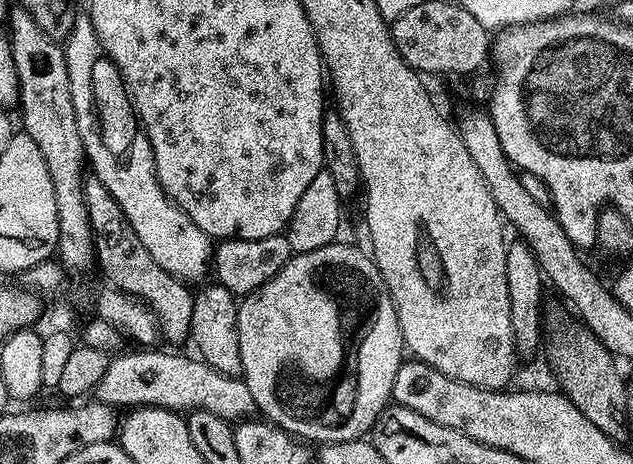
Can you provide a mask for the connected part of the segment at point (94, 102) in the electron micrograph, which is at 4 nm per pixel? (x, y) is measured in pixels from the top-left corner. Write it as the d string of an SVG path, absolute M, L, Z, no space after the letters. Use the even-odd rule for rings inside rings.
M76 19L73 30L67 35L63 44L63 53L69 66L69 86L73 94L73 110L77 114L77 130L81 134L83 143L83 155L90 171L113 194L117 206L125 214L129 226L133 226L133 234L137 234L137 239L141 241L141 246L149 250L149 258L161 266L170 276L177 277L184 282L191 280L206 281L213 268L213 241L201 230L201 226L193 226L193 218L185 214L173 203L165 194L165 190L159 184L159 179L155 173L155 159L153 158L153 146L147 137L147 131L139 123L139 117L135 114L135 107L131 104L131 97L127 95L124 89L117 87L111 94L115 100L111 101L109 106L102 102L101 96L95 89L95 67L101 61L101 49L99 39L93 30L90 19Z

